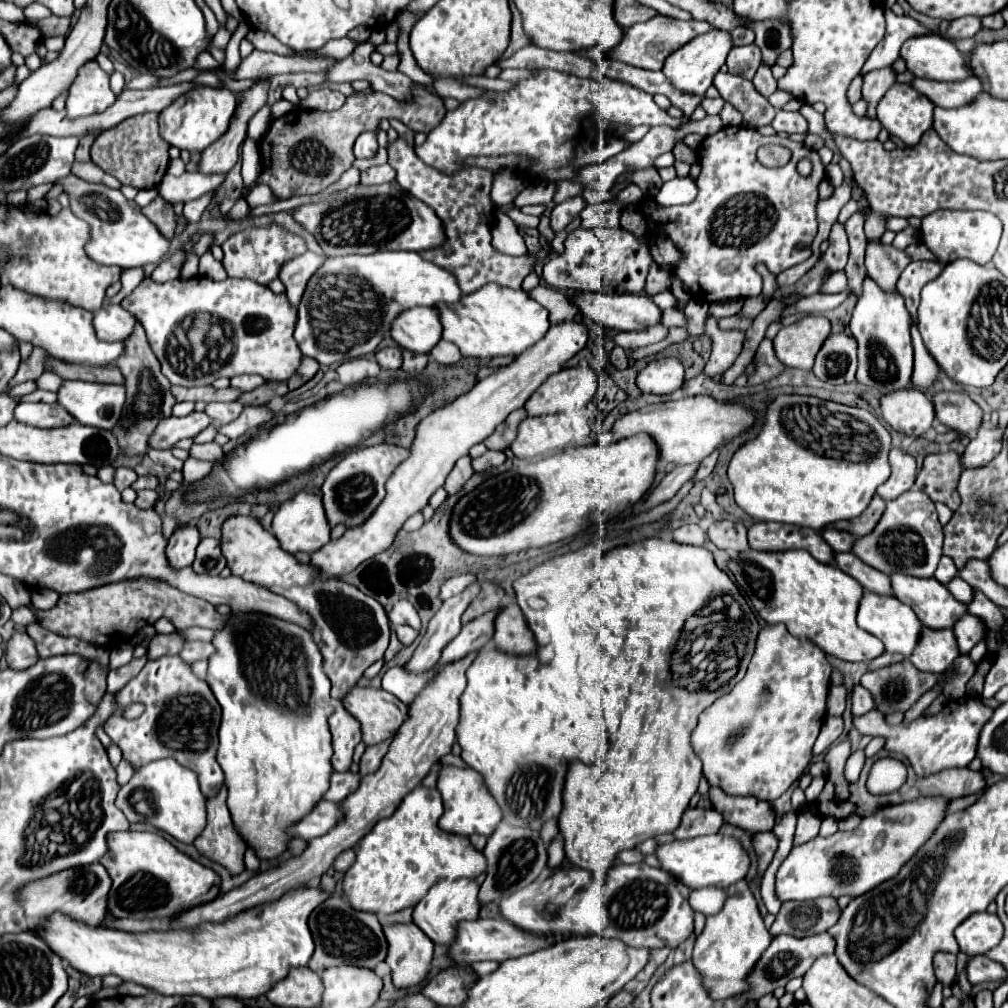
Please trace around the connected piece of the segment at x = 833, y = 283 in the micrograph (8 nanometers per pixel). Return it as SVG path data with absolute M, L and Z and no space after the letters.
M836 271L830 281L826 283L826 287L822 289L822 293L838 293L838 291L844 291L848 287L848 277L846 277L846 271Z

